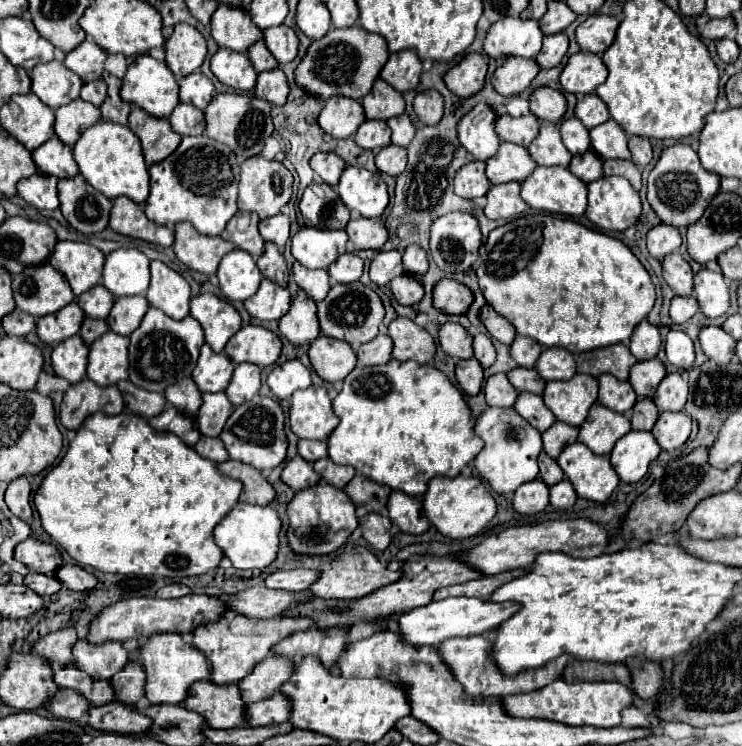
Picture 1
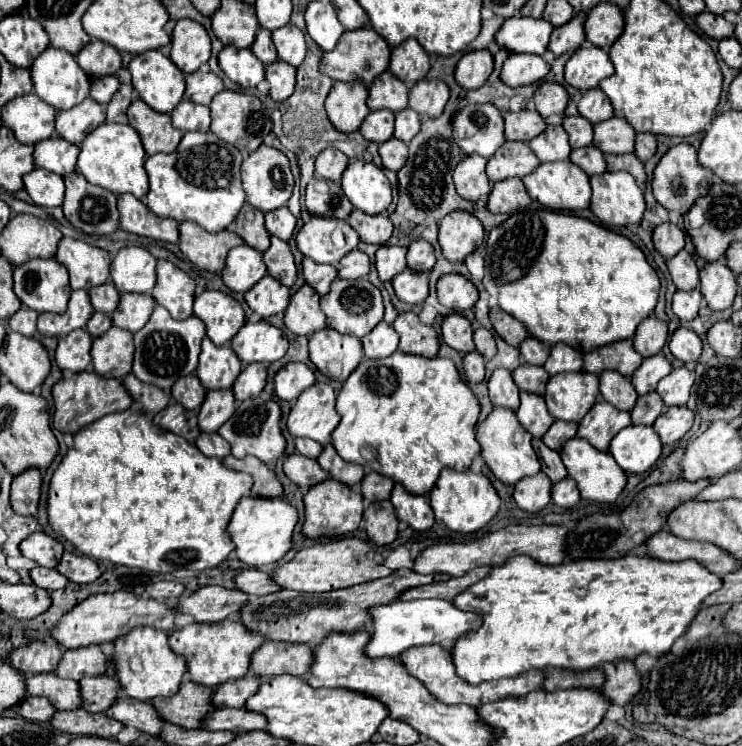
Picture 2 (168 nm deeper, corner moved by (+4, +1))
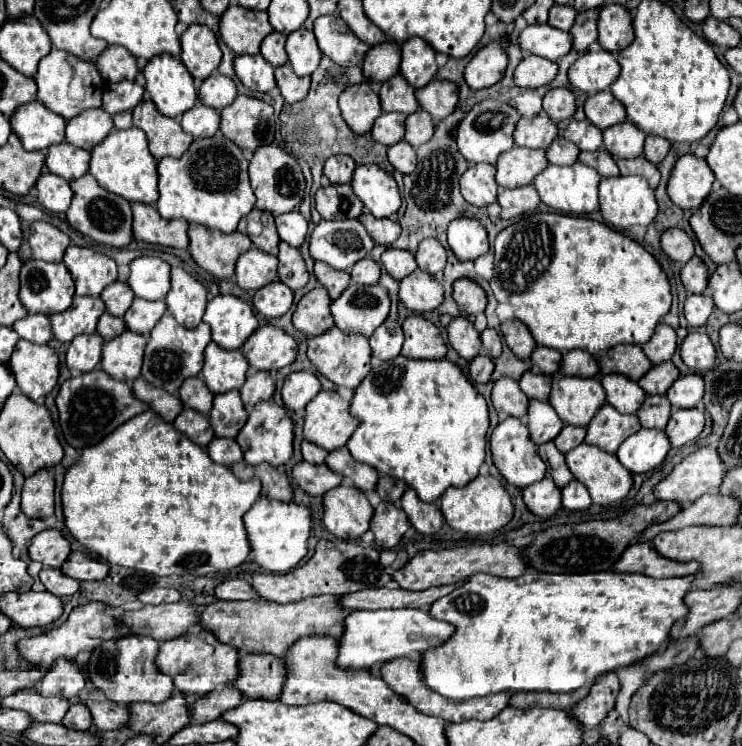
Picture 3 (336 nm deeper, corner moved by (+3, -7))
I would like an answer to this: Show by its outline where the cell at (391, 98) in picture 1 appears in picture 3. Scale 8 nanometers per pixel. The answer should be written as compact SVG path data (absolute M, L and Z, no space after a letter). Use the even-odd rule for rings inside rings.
M401 73L393 75L383 83L379 97L381 97L383 111L401 111L401 113L407 111L405 115L409 115L419 109L415 87L411 87Z

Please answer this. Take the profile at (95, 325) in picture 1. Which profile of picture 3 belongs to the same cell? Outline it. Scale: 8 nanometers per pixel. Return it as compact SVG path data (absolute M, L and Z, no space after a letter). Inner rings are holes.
M103 313L99 319L99 325L97 325L97 333L103 335L105 341L111 341L113 337L121 335L125 329L127 329L125 321L119 317L113 317L111 313Z

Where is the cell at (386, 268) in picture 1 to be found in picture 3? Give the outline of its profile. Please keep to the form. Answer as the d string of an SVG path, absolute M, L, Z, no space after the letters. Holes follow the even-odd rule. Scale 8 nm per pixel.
M389 247L383 257L383 267L389 271L389 275L397 281L401 281L403 277L407 277L409 273L413 273L417 269L417 261L415 261L415 255L411 251L405 251L405 249L393 249Z

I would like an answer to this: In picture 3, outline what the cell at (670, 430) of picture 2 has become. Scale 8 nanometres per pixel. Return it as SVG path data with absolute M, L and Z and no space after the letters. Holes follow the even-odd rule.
M673 409L671 419L667 423L667 435L673 447L681 447L687 441L693 441L701 435L705 427L705 413L703 409Z

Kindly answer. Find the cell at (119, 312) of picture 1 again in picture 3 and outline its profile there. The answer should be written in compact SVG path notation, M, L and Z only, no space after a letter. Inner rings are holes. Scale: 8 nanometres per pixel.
M135 297L131 309L125 313L123 319L131 331L147 337L151 329L157 325L157 321L165 315L165 311L167 311L165 301L145 301Z

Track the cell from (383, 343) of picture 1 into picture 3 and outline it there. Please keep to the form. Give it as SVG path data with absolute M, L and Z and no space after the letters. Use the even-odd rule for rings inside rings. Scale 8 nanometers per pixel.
M387 319L385 323L381 323L377 327L377 331L369 337L369 341L371 341L373 357L377 357L381 361L395 359L401 353L401 347L403 347L401 323L393 321L393 319Z

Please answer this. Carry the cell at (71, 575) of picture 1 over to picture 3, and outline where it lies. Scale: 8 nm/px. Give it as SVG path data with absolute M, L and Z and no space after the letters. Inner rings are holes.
M73 551L61 569L63 569L63 573L67 573L69 577L75 577L79 581L99 581L99 579L107 577L107 573L109 573L107 563L93 559L91 555L87 555L83 551Z

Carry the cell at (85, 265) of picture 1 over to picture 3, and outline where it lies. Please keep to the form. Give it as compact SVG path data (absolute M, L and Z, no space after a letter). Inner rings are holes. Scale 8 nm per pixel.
M69 245L63 263L73 275L77 295L101 295L107 285L117 281L117 263L105 253Z

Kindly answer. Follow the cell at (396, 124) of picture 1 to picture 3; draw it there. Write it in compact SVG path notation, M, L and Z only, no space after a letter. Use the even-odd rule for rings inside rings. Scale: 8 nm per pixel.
M423 109L411 113L405 121L407 125L407 131L405 131L405 141L411 143L415 149L423 143L427 143L431 137L433 137L433 131L435 131L435 123L431 119L431 115Z

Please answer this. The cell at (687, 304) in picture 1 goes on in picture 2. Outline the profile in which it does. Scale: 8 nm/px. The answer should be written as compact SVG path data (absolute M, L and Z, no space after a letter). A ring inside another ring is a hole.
M698 289L676 291L672 297L672 311L680 321L692 321L698 315L700 303L702 303L702 295Z

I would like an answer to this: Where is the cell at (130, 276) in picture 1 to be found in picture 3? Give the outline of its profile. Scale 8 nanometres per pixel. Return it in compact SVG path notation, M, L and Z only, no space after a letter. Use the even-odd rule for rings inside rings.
M139 257L131 263L127 283L141 299L165 299L171 289L171 265L159 257Z

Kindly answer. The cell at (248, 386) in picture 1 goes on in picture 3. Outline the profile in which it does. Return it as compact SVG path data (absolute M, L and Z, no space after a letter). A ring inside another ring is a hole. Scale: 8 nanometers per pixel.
M269 371L249 373L245 385L241 387L241 399L245 407L253 407L261 401L269 401L275 393L275 379Z

